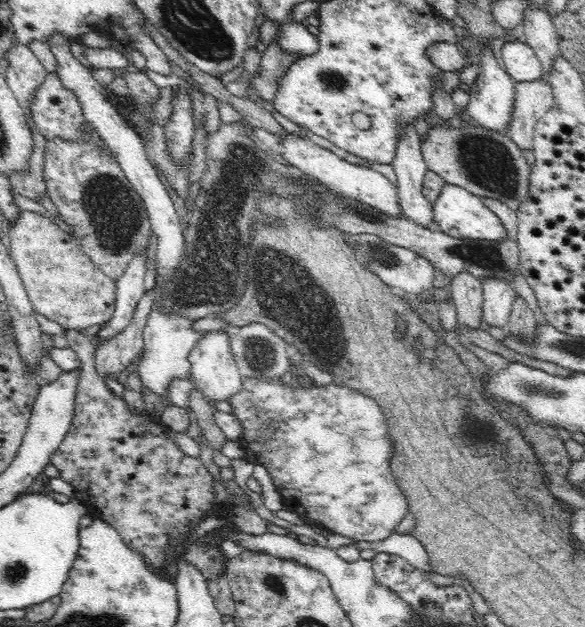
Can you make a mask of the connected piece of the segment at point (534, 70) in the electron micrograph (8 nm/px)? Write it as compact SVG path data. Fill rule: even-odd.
M505 43L500 58L505 64L506 71L517 83L543 81L542 78L547 76L539 57L527 43Z

